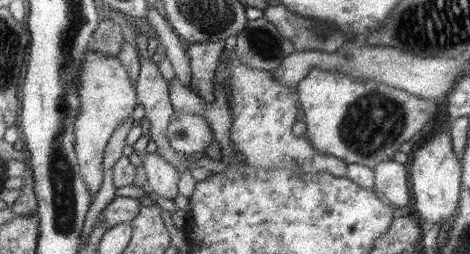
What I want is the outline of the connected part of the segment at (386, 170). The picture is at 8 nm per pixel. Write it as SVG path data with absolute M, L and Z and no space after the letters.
M394 160L378 163L373 167L375 187L382 197L398 207L408 205L410 187L408 187L408 169Z

